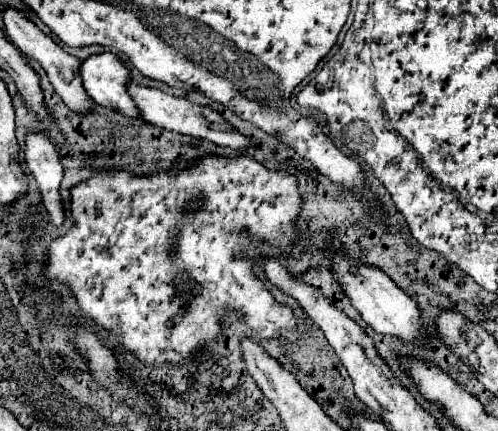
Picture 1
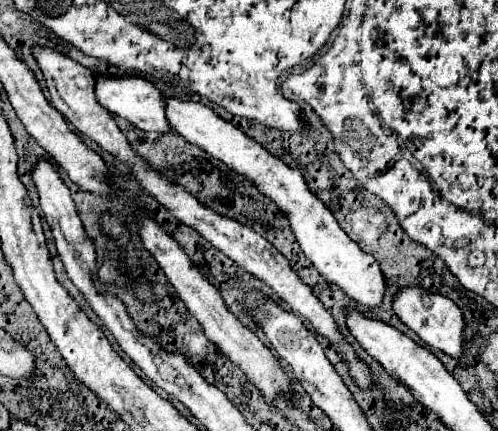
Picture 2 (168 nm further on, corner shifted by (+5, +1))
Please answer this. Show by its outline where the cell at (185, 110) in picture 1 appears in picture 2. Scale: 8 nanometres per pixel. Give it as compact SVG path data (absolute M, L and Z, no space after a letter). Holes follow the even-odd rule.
M167 99L167 119L169 125L189 143L205 149L211 157L223 161L235 173L249 179L257 191L269 197L279 211L289 219L291 229L301 245L301 251L307 255L309 261L317 267L317 271L331 283L339 285L349 299L363 303L367 307L381 305L381 295L385 293L385 281L377 261L365 251L355 245L347 237L347 233L339 227L333 213L313 195L297 169L291 169L281 159L267 153L257 141L249 139L243 131L233 127L229 121L217 117L209 107L193 101L179 101Z

